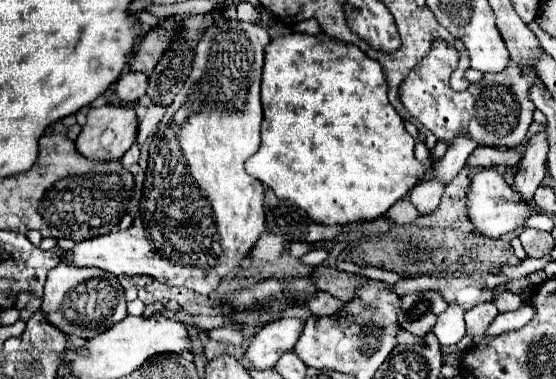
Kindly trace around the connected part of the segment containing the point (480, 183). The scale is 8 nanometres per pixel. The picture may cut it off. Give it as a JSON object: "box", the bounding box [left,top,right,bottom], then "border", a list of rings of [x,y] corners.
{"box":[469,166,537,238],"border":[[[489,166],[477,172],[469,190],[469,220],[475,224],[477,232],[491,236],[491,238],[499,238],[523,226],[531,214],[537,214],[533,206],[529,202],[521,202],[521,194],[517,194],[517,190],[513,190],[513,186],[505,182],[503,174],[497,168]]]}

